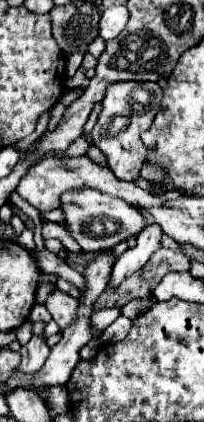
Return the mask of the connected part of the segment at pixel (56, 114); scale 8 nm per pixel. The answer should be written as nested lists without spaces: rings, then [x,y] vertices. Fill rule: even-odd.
[[[59,102],[56,103],[50,109],[50,114],[52,115],[51,120],[50,120],[50,123],[48,124],[47,130],[43,135],[46,135],[47,133],[51,133],[51,131],[55,129],[55,127],[57,126],[57,123],[59,123],[59,121],[61,120],[61,117],[63,117],[64,111],[65,111],[65,107],[63,107],[63,105],[61,105],[61,103]]]

